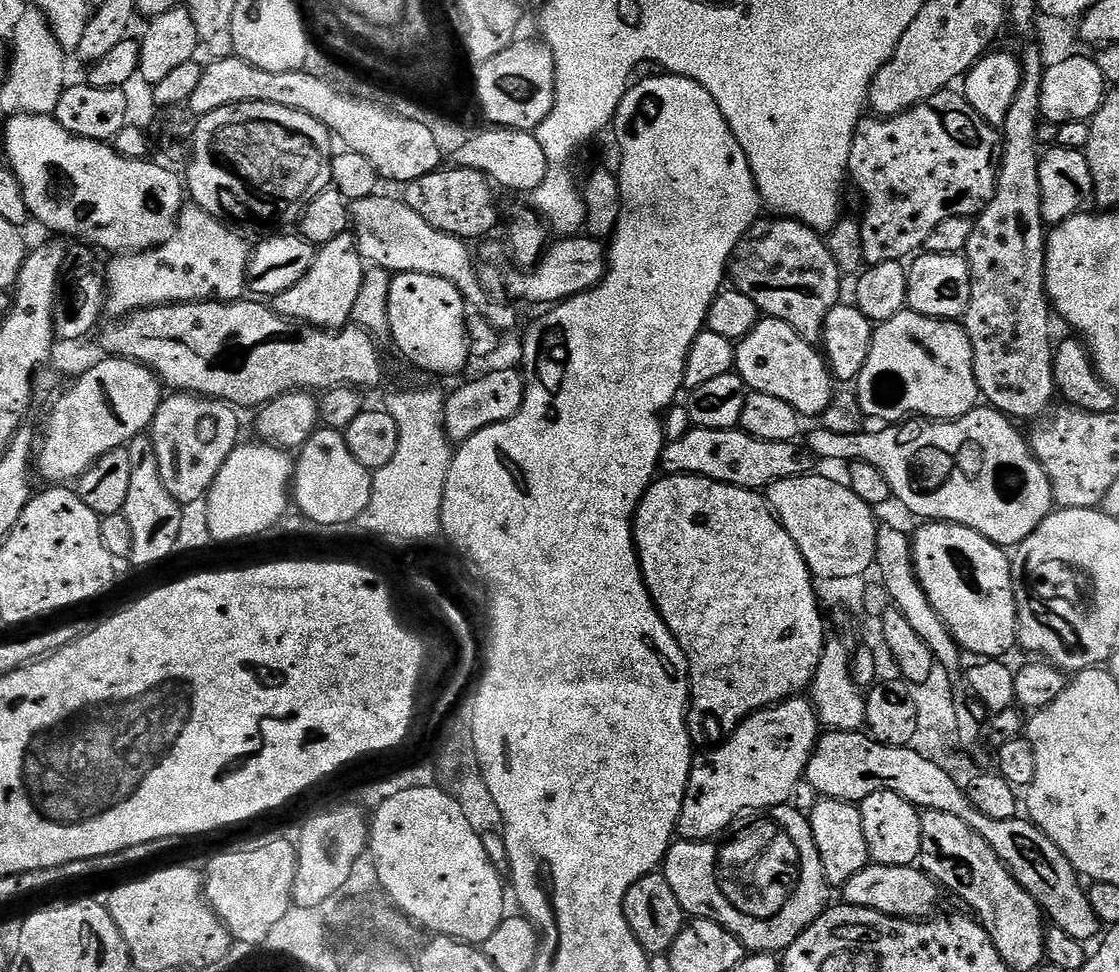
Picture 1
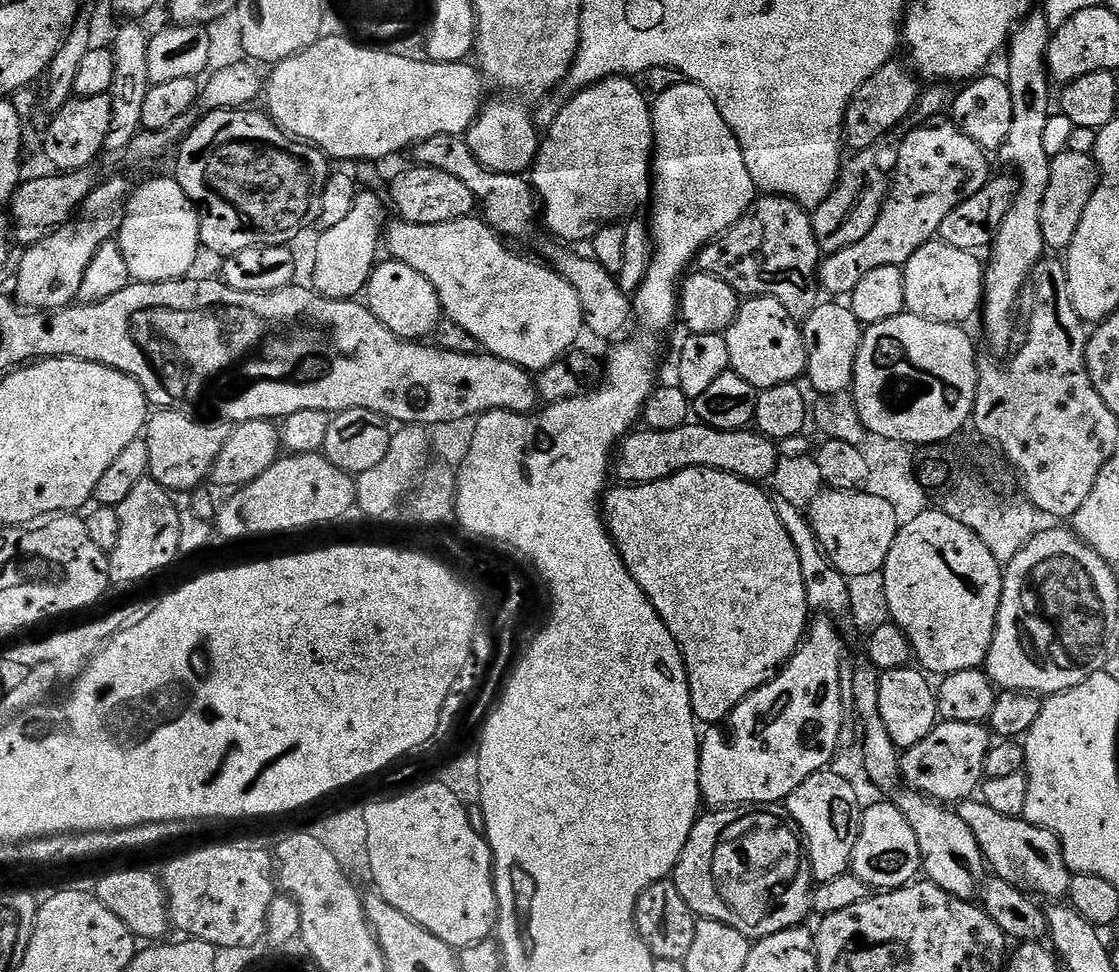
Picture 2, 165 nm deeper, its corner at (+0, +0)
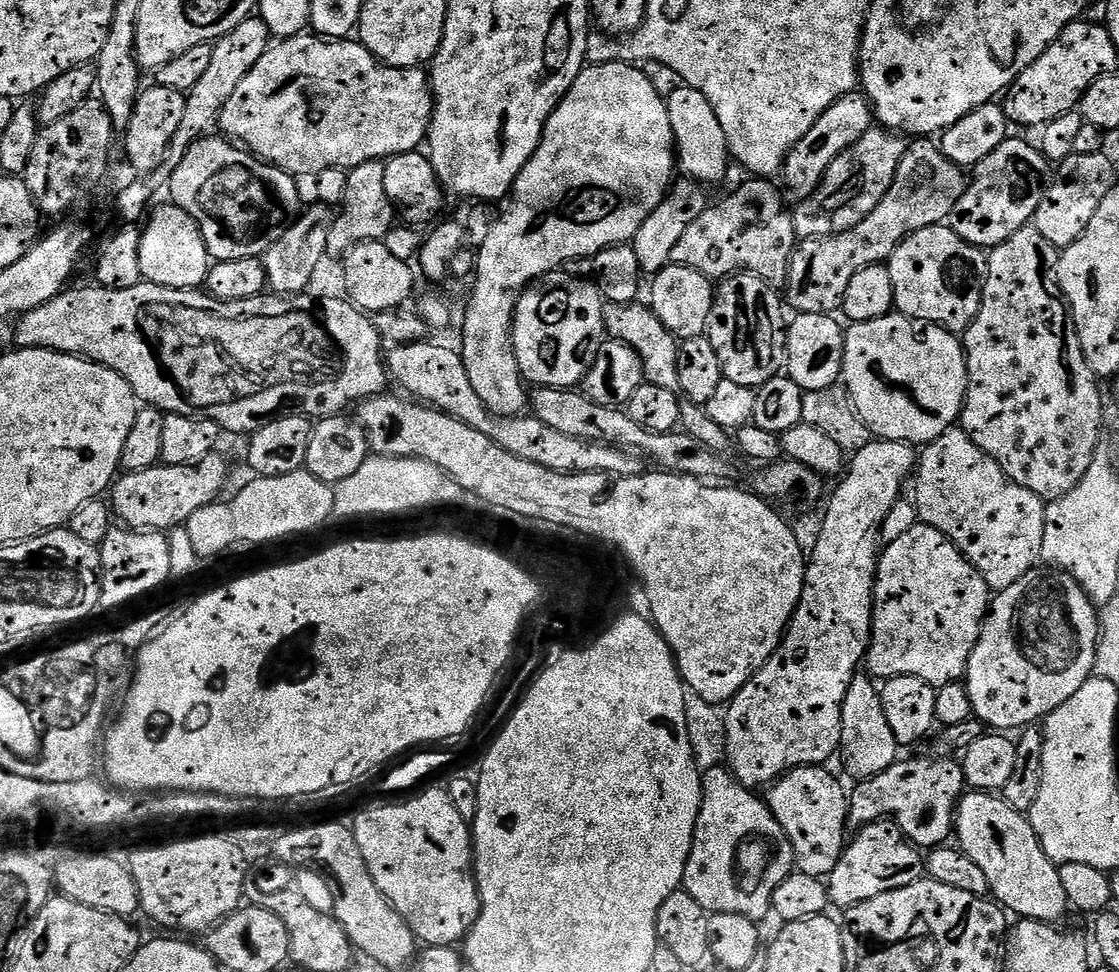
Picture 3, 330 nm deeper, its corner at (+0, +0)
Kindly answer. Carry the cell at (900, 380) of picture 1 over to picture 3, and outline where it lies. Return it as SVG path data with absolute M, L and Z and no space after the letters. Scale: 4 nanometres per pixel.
M889 314L882 318L874 318L870 322L852 324L846 332L846 354L844 355L844 374L842 383L852 395L854 406L860 417L868 423L868 429L872 431L873 437L882 440L897 440L903 444L923 446L931 440L936 440L949 428L959 421L960 414L964 410L964 399L968 394L968 360L964 356L963 343L958 339L957 333L948 332L936 324L924 324L921 326L917 321L911 320L909 316Z

